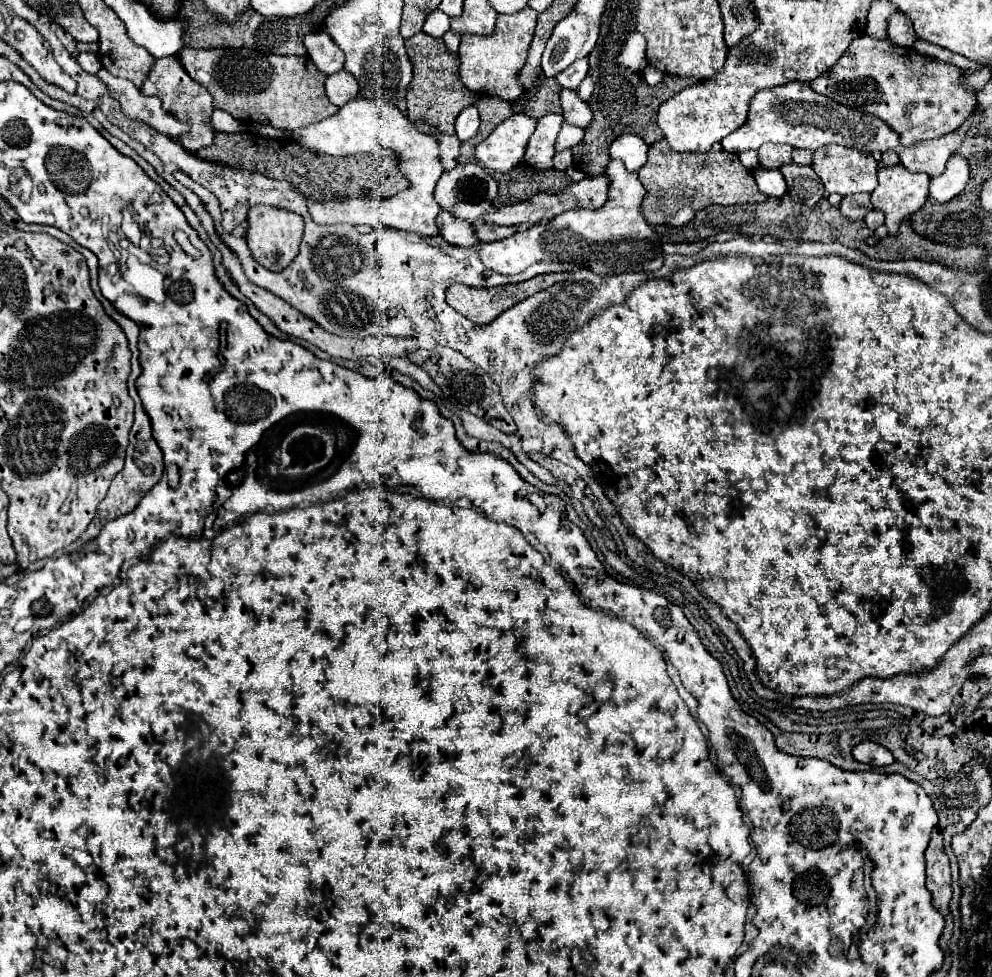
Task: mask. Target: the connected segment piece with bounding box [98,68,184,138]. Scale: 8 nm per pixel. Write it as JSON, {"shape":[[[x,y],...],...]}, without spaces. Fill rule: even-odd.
{"shape":[[[100,68],[98,78],[108,86],[108,94],[116,98],[122,106],[122,112],[132,120],[146,122],[148,126],[160,130],[170,138],[176,138],[184,132],[184,122],[162,110],[162,104],[156,96],[144,96],[132,82],[114,78],[106,68]]]}

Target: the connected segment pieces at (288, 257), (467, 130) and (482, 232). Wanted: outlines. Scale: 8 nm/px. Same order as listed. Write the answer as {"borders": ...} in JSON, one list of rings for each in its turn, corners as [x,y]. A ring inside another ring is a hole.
{"borders":[[[[252,206],[248,212],[248,234],[246,234],[246,242],[250,246],[250,252],[254,256],[254,260],[272,270],[272,272],[280,272],[284,270],[298,254],[298,246],[302,240],[302,216],[288,212],[288,210],[280,210],[280,208],[272,208],[272,206]]],[[[474,92],[474,96],[470,98],[470,104],[456,118],[456,124],[454,126],[456,126],[456,136],[460,138],[460,142],[470,140],[478,132],[478,126],[480,126],[480,114],[478,114],[480,98],[482,96]]],[[[490,224],[476,226],[476,238],[480,242],[496,242],[512,236],[514,232],[516,232],[516,226],[490,226]]]]}

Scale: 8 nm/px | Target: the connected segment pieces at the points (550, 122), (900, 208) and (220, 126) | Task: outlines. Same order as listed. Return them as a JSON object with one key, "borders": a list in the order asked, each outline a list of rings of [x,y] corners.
{"borders":[[[[546,114],[538,120],[536,132],[532,134],[532,138],[528,142],[526,156],[524,156],[530,166],[540,168],[540,170],[552,168],[552,156],[556,154],[554,142],[562,128],[562,122],[564,122],[564,118],[560,114]]],[[[900,164],[878,168],[878,186],[872,192],[872,206],[884,212],[888,234],[898,234],[900,224],[924,206],[928,180],[928,174],[908,172]]],[[[214,110],[210,122],[218,132],[240,132],[242,130],[242,122],[224,110]]]]}

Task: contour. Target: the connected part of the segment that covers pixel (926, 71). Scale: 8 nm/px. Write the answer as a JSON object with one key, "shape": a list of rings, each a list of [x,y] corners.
{"shape":[[[866,34],[848,46],[828,74],[812,80],[810,88],[838,104],[878,116],[908,140],[908,144],[956,130],[976,106],[974,96],[962,86],[962,70],[958,66],[926,58],[912,48],[902,48],[890,40],[876,40]]]}

